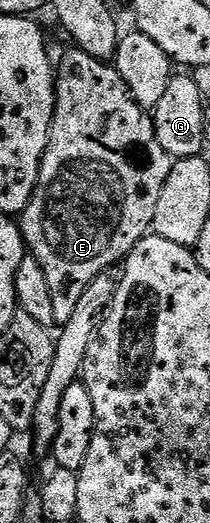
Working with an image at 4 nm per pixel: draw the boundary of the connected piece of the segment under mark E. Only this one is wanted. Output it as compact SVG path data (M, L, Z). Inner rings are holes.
M70 49L57 59L55 112L47 148L41 161L39 180L29 205L21 213L26 250L45 269L53 293L53 317L62 325L77 309L81 293L102 271L110 271L126 260L130 251L152 230L157 200L169 181L172 157L161 149L155 136L155 121L129 93L121 73L110 62Z

